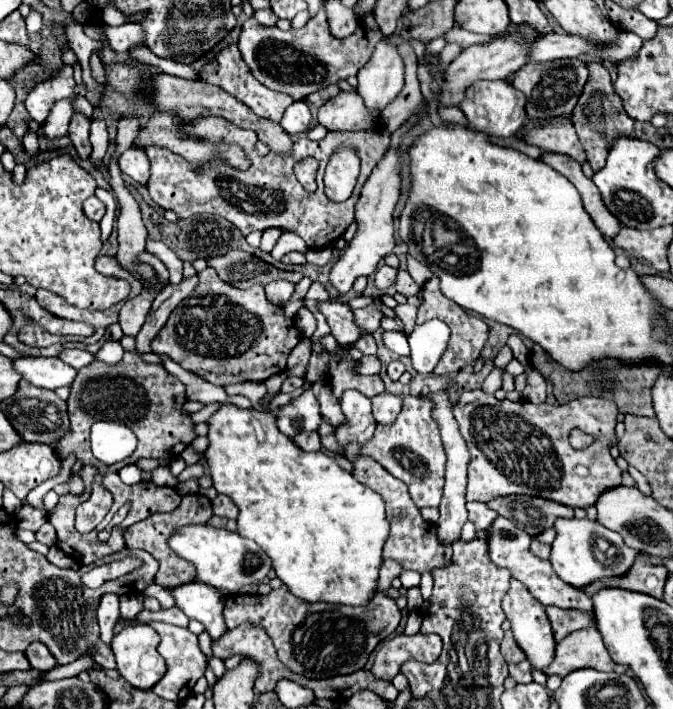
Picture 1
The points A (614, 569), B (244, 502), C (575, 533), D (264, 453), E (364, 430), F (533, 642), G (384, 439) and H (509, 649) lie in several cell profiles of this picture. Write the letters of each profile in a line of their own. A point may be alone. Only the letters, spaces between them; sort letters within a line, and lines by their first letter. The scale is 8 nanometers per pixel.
A C
B D
E
F
G
H

